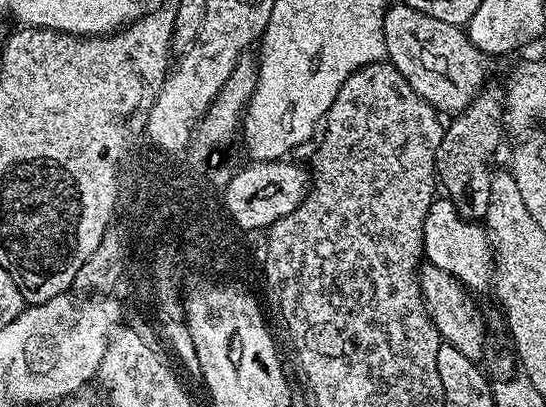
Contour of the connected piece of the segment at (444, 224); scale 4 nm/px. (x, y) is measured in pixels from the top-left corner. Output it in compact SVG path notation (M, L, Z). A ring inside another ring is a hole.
M434 200L433 206L437 208L437 213L429 213L429 218L425 220L424 256L427 261L457 278L466 290L485 288L488 290L493 280L495 264L488 232L480 224L459 217L456 209L450 206L448 200Z

